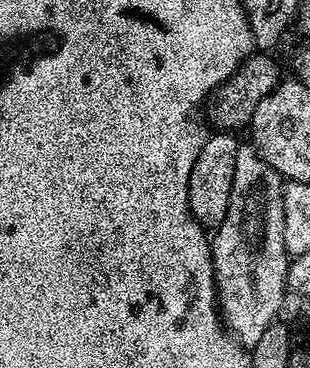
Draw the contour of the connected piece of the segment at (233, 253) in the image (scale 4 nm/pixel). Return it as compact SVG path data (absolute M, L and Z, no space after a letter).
M238 144L231 203L227 207L223 223L212 234L211 252L213 284L217 286L217 312L221 314L221 324L249 351L256 347L265 328L278 320L281 300L287 297L286 277L291 257L285 254L286 198L281 195L281 185L283 186L283 178L257 154L252 144Z

